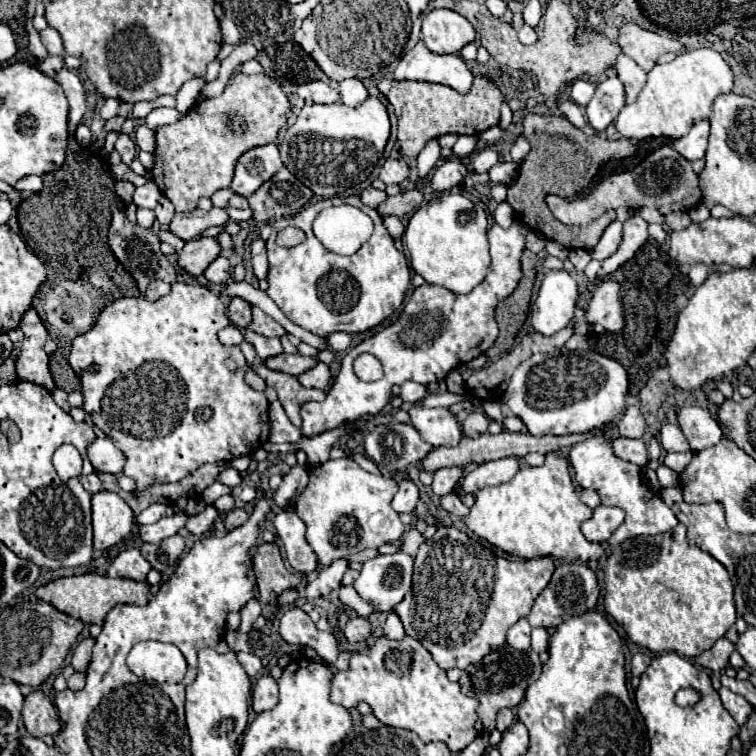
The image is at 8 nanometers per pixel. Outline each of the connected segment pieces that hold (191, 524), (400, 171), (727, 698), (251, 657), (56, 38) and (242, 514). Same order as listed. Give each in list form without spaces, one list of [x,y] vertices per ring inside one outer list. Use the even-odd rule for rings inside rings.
[[[207,504],[207,508],[205,508],[201,514],[191,516],[191,518],[187,520],[185,528],[187,528],[191,534],[195,534],[195,536],[203,536],[203,534],[209,532],[209,528],[213,526],[213,522],[215,522],[217,516],[221,516],[221,512],[219,512],[213,504]]]
[[[387,160],[379,172],[379,180],[383,180],[387,186],[389,184],[401,184],[409,176],[409,166],[405,160]]]
[[[721,688],[721,690],[719,690],[719,696],[721,696],[721,702],[723,702],[723,706],[727,708],[727,712],[733,716],[733,720],[735,720],[739,726],[743,726],[743,724],[747,722],[749,714],[753,712],[753,706],[751,706],[743,696],[731,692],[729,688]]]
[[[239,652],[239,654],[237,654],[237,658],[239,658],[241,666],[245,668],[245,672],[247,672],[251,678],[255,678],[255,676],[259,674],[259,670],[261,670],[261,660],[259,660],[255,654]]]
[[[45,28],[45,30],[39,32],[39,36],[41,36],[43,46],[49,50],[49,54],[61,54],[61,56],[65,54],[65,50],[63,50],[63,42],[61,42],[61,36],[59,36],[57,30],[53,30],[53,28]]]
[[[235,508],[235,510],[231,510],[231,512],[225,514],[225,528],[227,528],[227,530],[235,530],[235,528],[239,528],[247,518],[249,518],[249,514],[247,514],[245,510]]]

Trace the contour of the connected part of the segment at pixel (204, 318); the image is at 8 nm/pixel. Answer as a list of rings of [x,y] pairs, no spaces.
[[[175,282],[173,284],[173,290],[171,294],[163,296],[161,300],[157,302],[149,302],[145,300],[143,296],[139,298],[119,298],[115,300],[113,304],[109,304],[97,318],[95,326],[87,332],[87,334],[81,334],[73,340],[73,346],[71,346],[71,356],[69,356],[69,364],[71,368],[81,374],[81,384],[83,384],[83,392],[85,392],[85,412],[91,414],[93,418],[93,424],[97,428],[101,428],[109,438],[113,438],[115,446],[119,446],[123,450],[123,454],[127,456],[127,464],[125,464],[125,476],[133,478],[137,488],[135,492],[143,492],[147,490],[149,486],[155,486],[155,484],[169,484],[169,482],[179,482],[181,478],[189,476],[191,472],[195,472],[201,464],[205,462],[221,462],[221,460],[233,460],[237,456],[245,456],[245,454],[251,454],[253,450],[257,450],[269,436],[269,418],[267,418],[267,408],[269,408],[269,402],[265,398],[263,392],[257,392],[253,390],[251,386],[245,384],[245,372],[247,372],[247,362],[245,362],[245,356],[243,352],[239,350],[239,346],[231,346],[231,348],[225,348],[219,340],[217,340],[217,332],[225,326],[229,326],[229,318],[227,318],[227,308],[223,306],[223,302],[211,294],[211,290],[207,290],[205,286],[189,286],[189,284],[181,284],[181,282]]]

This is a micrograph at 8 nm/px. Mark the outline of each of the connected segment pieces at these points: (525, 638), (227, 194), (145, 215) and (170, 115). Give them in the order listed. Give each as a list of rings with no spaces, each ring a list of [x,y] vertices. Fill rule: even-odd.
[[[521,618],[517,624],[513,624],[509,628],[507,644],[517,650],[527,650],[531,646],[531,626],[529,626],[527,618]]]
[[[225,188],[225,190],[217,190],[217,192],[211,196],[213,206],[217,206],[217,208],[227,208],[231,196],[233,196],[233,192],[231,192],[229,188]]]
[[[137,208],[137,224],[143,226],[143,228],[151,228],[155,222],[155,214],[153,210],[147,210],[147,208]]]
[[[155,108],[155,110],[151,110],[151,112],[147,114],[145,126],[155,132],[155,130],[159,130],[161,126],[167,126],[167,124],[177,122],[181,116],[183,116],[183,114],[177,112],[175,108]]]

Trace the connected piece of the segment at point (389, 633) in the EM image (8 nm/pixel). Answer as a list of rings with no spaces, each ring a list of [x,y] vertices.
[[[395,612],[387,614],[387,622],[385,622],[383,630],[385,630],[385,636],[391,640],[403,640],[403,636],[405,636],[405,628]]]

